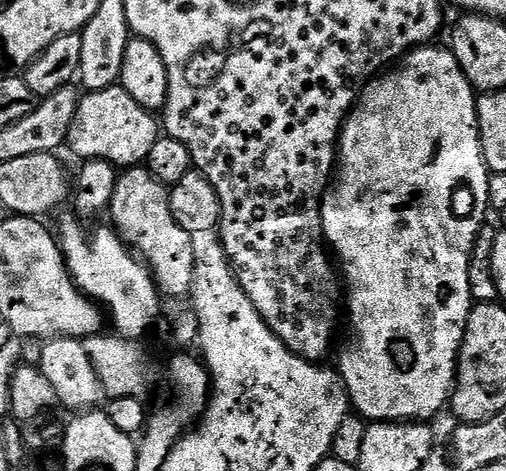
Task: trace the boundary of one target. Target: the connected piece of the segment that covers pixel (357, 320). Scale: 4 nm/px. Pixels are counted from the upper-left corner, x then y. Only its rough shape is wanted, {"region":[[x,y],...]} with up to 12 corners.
{"region":[[447,47],[369,80],[320,226],[368,422],[445,411],[490,212]]}

